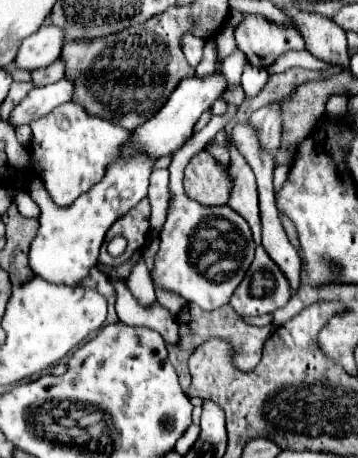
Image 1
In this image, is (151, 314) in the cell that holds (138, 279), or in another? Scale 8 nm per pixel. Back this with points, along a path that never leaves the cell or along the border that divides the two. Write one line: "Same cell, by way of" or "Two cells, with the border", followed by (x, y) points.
Two cells, with the border (127, 278), (126, 283), (130, 291), (132, 291), (136, 299), (140, 300), (140, 303), (153, 305), (157, 302)

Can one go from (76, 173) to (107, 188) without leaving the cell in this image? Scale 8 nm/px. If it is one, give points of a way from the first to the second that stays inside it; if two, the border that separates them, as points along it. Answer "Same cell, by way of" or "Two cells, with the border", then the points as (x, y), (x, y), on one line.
Two cells, with the border (74, 203), (82, 193), (86, 193), (97, 182), (100, 182), (104, 178), (107, 168), (116, 162)

